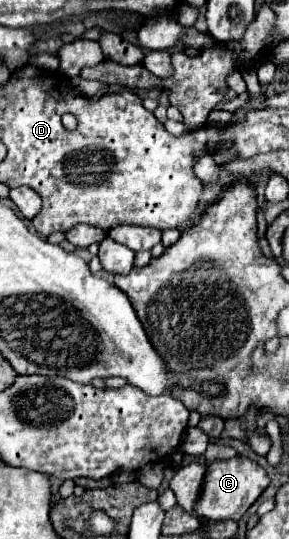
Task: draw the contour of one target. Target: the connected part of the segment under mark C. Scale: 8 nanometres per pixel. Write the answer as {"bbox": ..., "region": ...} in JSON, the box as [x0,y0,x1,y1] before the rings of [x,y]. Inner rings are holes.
{"bbox":[196,457,270,521],"region":[[[246,457],[214,461],[208,465],[202,495],[196,503],[196,515],[206,521],[224,521],[224,519],[238,521],[248,511],[248,507],[260,497],[260,493],[268,487],[268,483],[270,483],[268,473],[256,461],[250,461]]]}

